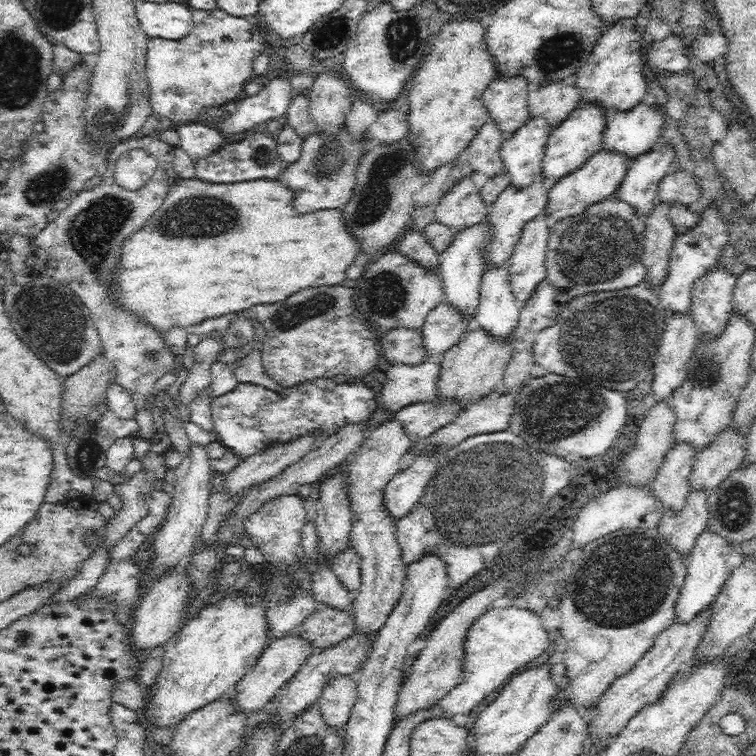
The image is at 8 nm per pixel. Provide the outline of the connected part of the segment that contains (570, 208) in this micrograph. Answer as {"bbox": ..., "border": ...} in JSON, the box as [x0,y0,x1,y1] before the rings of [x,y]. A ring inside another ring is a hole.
{"bbox":[545,148,630,226],"border":[[[602,148],[590,156],[579,170],[554,182],[548,192],[548,205],[545,209],[548,225],[552,226],[556,221],[564,220],[564,218],[578,217],[591,205],[614,197],[626,177],[629,162],[630,158],[625,154]]]}

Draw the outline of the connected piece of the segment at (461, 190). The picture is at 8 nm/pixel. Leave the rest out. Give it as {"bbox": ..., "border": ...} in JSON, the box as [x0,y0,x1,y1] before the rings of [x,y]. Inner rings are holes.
{"bbox":[433,177,490,234],"border":[[[465,177],[445,194],[440,200],[440,203],[434,208],[433,214],[436,221],[441,222],[456,234],[460,232],[462,228],[468,228],[487,220],[489,210],[490,206],[482,201],[482,196],[480,192],[476,190],[471,178]]]}

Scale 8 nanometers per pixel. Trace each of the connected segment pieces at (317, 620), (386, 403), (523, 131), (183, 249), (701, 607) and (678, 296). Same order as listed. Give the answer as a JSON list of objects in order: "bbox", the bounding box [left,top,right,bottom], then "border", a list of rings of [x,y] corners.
[{"bbox":[296,606,355,650],"border":[[[324,606],[322,610],[310,614],[306,620],[298,627],[296,633],[299,634],[304,640],[307,640],[309,644],[314,646],[314,650],[325,650],[329,647],[334,647],[334,644],[350,638],[355,632],[355,620],[353,615],[345,610],[338,608],[330,608]]]},{"bbox":[378,360,441,413],"border":[[[428,360],[417,365],[383,365],[386,382],[381,389],[378,402],[390,413],[398,412],[409,404],[434,401],[438,396],[438,377],[441,363]]]},{"bbox":[501,116,553,189],"border":[[[541,116],[530,117],[502,143],[501,159],[516,189],[529,188],[541,178],[542,157],[553,128]]]},{"bbox":[113,178,360,335],"border":[[[190,178],[190,180],[179,179],[168,191],[164,204],[158,208],[158,211],[154,212],[154,215],[147,220],[147,223],[140,230],[126,238],[126,242],[122,246],[119,269],[115,272],[117,289],[113,300],[116,300],[116,305],[128,309],[138,319],[143,320],[148,326],[155,328],[159,334],[164,335],[174,326],[191,329],[193,325],[206,319],[219,318],[229,313],[237,314],[239,311],[251,310],[252,304],[278,303],[280,300],[286,300],[286,296],[290,296],[290,294],[294,294],[294,292],[298,292],[302,288],[322,286],[322,284],[324,286],[340,285],[342,280],[346,278],[346,268],[352,264],[352,260],[360,252],[358,240],[354,236],[350,236],[350,232],[346,232],[346,224],[344,224],[344,220],[342,220],[338,210],[318,210],[318,212],[298,214],[294,210],[294,204],[292,204],[294,202],[292,190],[286,188],[278,180],[280,179],[214,183],[204,182],[196,178]]]},{"bbox":[675,530,733,624],"border":[[[710,530],[702,532],[698,536],[694,548],[685,558],[687,575],[675,606],[677,622],[688,624],[690,620],[694,620],[694,616],[698,616],[700,612],[704,612],[713,606],[718,592],[722,590],[722,586],[728,578],[729,571],[726,562],[733,551],[732,547],[730,542]]]},{"bbox":[658,205,730,315],"border":[[[712,205],[700,215],[698,224],[694,228],[682,235],[677,235],[674,240],[672,251],[670,252],[669,268],[666,280],[662,283],[658,291],[660,302],[666,311],[670,313],[682,313],[684,315],[691,312],[691,292],[694,282],[710,272],[710,268],[717,266],[718,257],[725,252],[727,244],[730,242],[726,223],[720,216],[720,211]]]}]

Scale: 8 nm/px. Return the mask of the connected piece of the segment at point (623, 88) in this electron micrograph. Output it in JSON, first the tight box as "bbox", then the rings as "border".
{"bbox":[575,21,649,113],"border":[[[620,21],[610,24],[594,45],[586,64],[577,70],[575,86],[586,90],[586,98],[582,100],[603,106],[609,113],[614,110],[630,110],[642,102],[649,90],[644,74],[646,62],[642,61],[640,54],[646,44],[646,40],[635,28],[624,28]]]}

